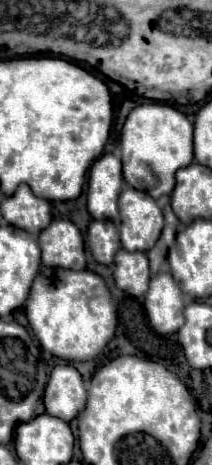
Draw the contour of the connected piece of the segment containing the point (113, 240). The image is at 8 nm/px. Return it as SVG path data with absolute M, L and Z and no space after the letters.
M94 220L88 226L88 246L100 264L112 264L120 250L120 232L110 220Z

